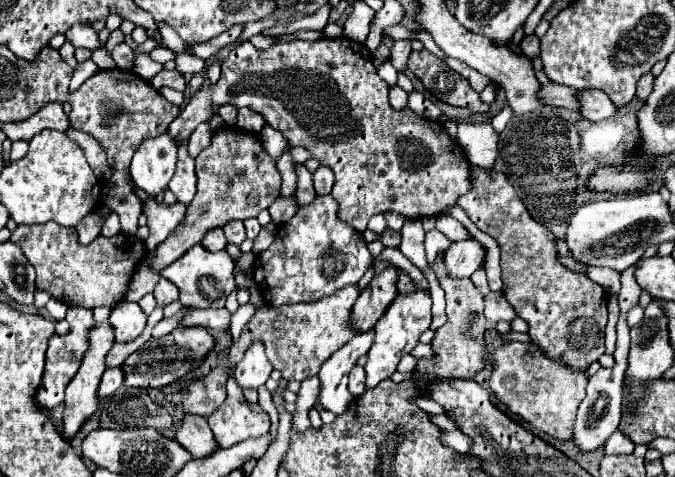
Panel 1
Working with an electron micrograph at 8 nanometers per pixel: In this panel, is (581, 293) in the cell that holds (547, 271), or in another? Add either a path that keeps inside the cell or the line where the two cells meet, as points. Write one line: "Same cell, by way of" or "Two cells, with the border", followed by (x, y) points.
Same cell, by way of (562, 285)

